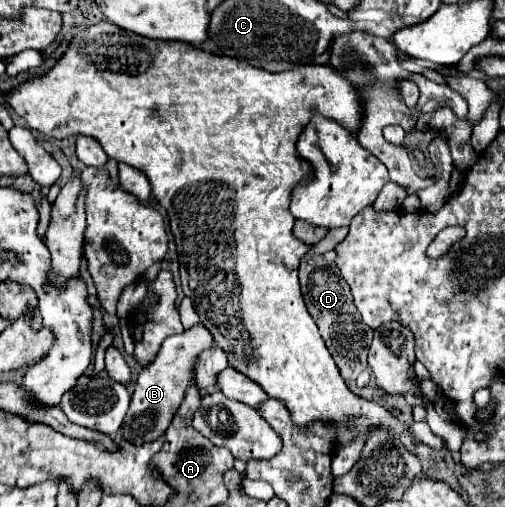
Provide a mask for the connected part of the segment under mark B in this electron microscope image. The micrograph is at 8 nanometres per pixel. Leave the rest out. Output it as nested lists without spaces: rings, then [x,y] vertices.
[[[194,325],[180,335],[168,337],[162,343],[156,359],[148,367],[142,369],[142,373],[138,375],[138,379],[134,383],[132,407],[128,409],[128,415],[126,415],[124,427],[122,427],[124,439],[128,439],[134,445],[142,445],[142,443],[154,441],[160,435],[164,435],[166,427],[170,425],[174,413],[178,411],[178,407],[186,395],[186,389],[194,383],[196,361],[198,361],[200,353],[206,351],[208,347],[214,347],[214,339],[212,339],[212,335],[208,335],[208,329],[204,325]]]

